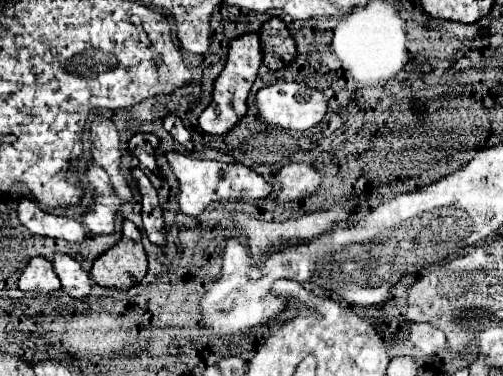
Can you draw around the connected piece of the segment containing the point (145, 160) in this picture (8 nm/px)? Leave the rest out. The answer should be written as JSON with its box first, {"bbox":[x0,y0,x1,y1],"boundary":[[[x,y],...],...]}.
{"bbox":[129,133,159,175],"boundary":[[[135,133],[131,139],[129,139],[129,153],[143,165],[147,167],[149,171],[153,171],[155,175],[159,175],[157,171],[157,163],[155,163],[155,157],[153,157],[153,151],[155,147],[159,145],[159,139],[151,133]]]}

